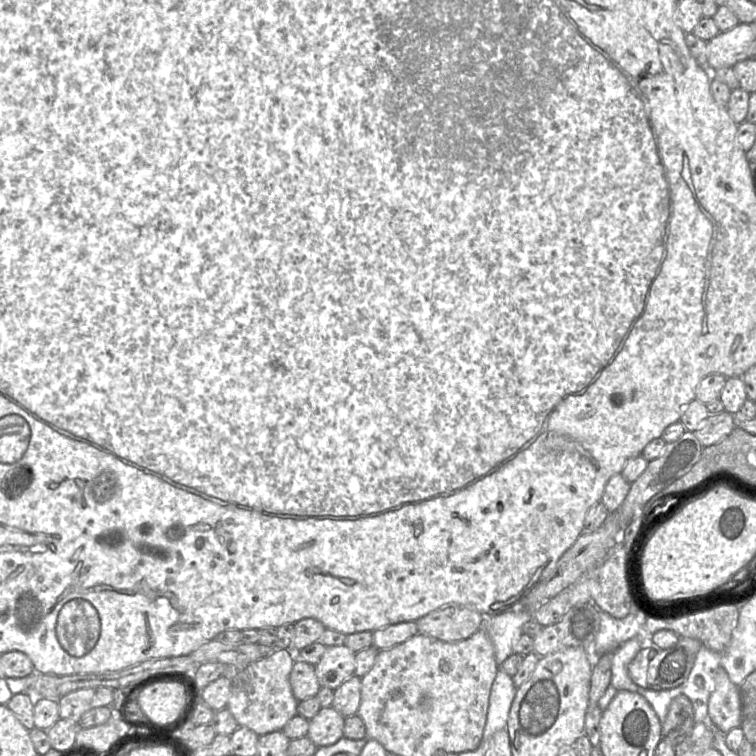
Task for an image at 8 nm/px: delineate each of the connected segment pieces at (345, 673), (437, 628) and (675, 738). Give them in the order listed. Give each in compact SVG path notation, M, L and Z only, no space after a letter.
M345 645L327 647L315 665L320 686L332 690L353 676L355 667L355 653Z
M444 605L415 623L418 633L452 643L465 640L481 629L484 616L461 605Z
M678 695L671 701L665 721L662 724L662 739L674 746L691 732L694 724L692 702L687 696Z

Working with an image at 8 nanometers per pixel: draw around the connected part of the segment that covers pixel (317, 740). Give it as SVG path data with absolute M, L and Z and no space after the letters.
M332 706L321 708L309 720L309 739L317 746L329 746L343 737L345 717Z

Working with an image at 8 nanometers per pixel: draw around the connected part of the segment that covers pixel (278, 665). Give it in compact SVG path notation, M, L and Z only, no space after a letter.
M273 649L266 657L249 664L242 670L231 672L232 690L226 708L231 712L239 727L247 727L258 736L282 730L297 714L298 700L290 685L290 673L295 662L295 653L290 649Z

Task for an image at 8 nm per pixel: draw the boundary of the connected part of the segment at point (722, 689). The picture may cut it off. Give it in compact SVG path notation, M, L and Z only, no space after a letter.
M723 668L715 671L714 690L708 700L708 718L724 734L741 725L740 690Z

